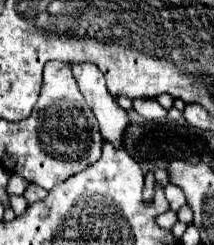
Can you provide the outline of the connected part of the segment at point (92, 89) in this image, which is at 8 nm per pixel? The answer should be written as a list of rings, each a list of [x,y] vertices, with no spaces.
[[[80,64],[72,66],[74,78],[80,86],[82,96],[86,98],[86,104],[92,108],[98,124],[100,124],[100,134],[106,142],[110,142],[116,148],[124,146],[126,130],[130,126],[130,118],[126,110],[122,110],[116,102],[114,96],[108,94],[104,76],[100,70],[92,64]]]

